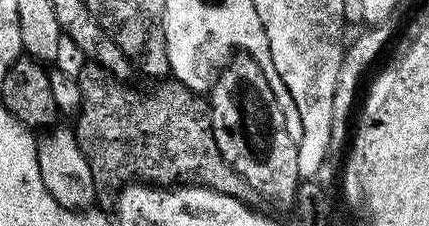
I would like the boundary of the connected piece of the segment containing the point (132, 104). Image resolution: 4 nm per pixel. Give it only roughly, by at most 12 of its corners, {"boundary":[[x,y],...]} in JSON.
{"boundary":[[87,61],[72,129],[99,191],[199,186],[247,204],[195,91]]}

